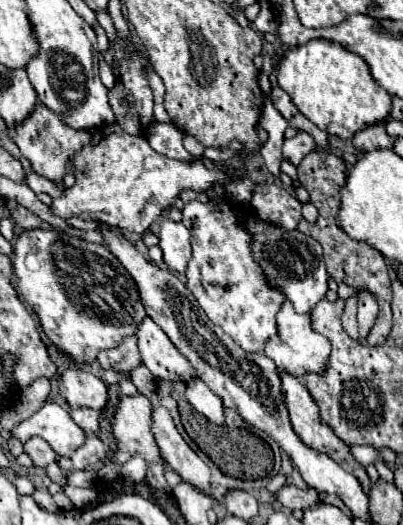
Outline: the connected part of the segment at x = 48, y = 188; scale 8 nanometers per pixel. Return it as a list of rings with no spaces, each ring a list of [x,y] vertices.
[[[29,173],[29,175],[25,177],[25,183],[27,183],[37,195],[39,195],[39,193],[45,193],[45,195],[49,195],[49,197],[61,197],[61,195],[65,193],[65,187],[61,187],[61,185],[49,181],[49,179],[41,179],[39,175],[33,175],[33,173]]]

